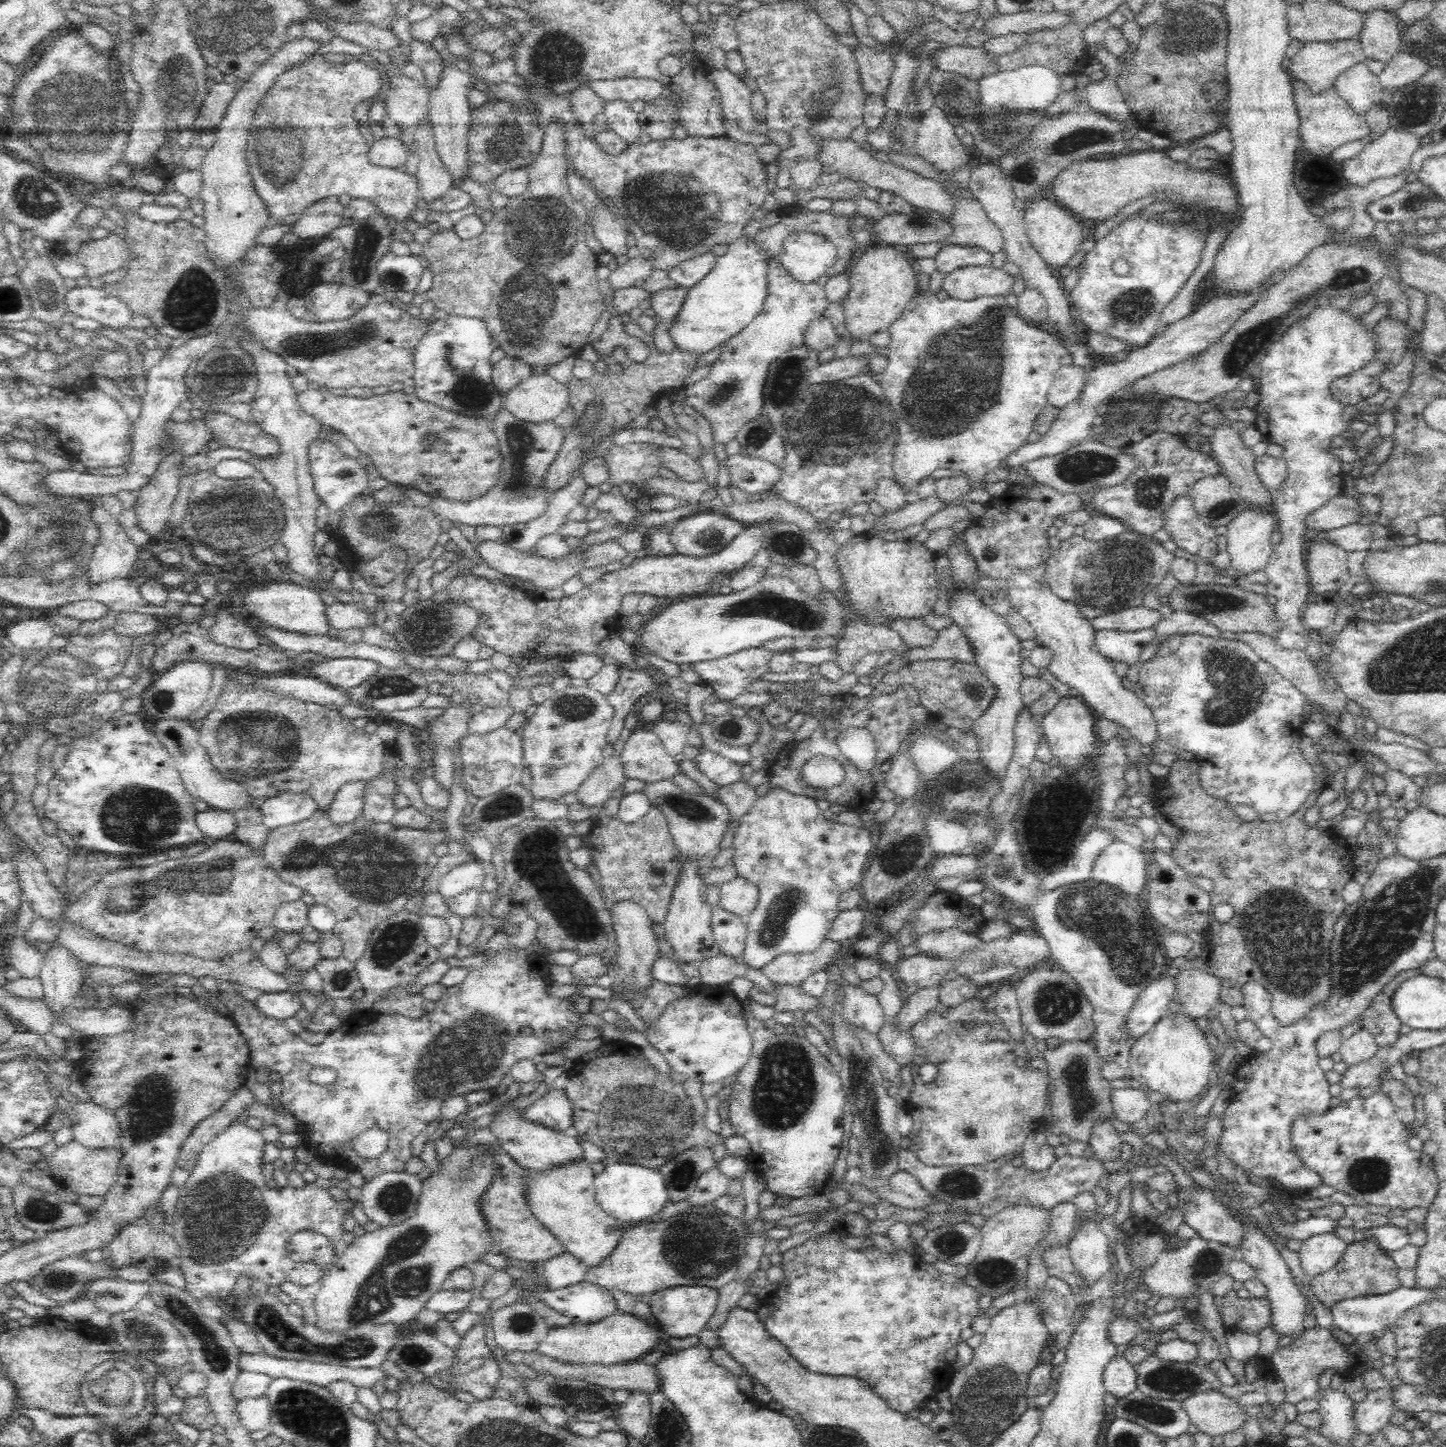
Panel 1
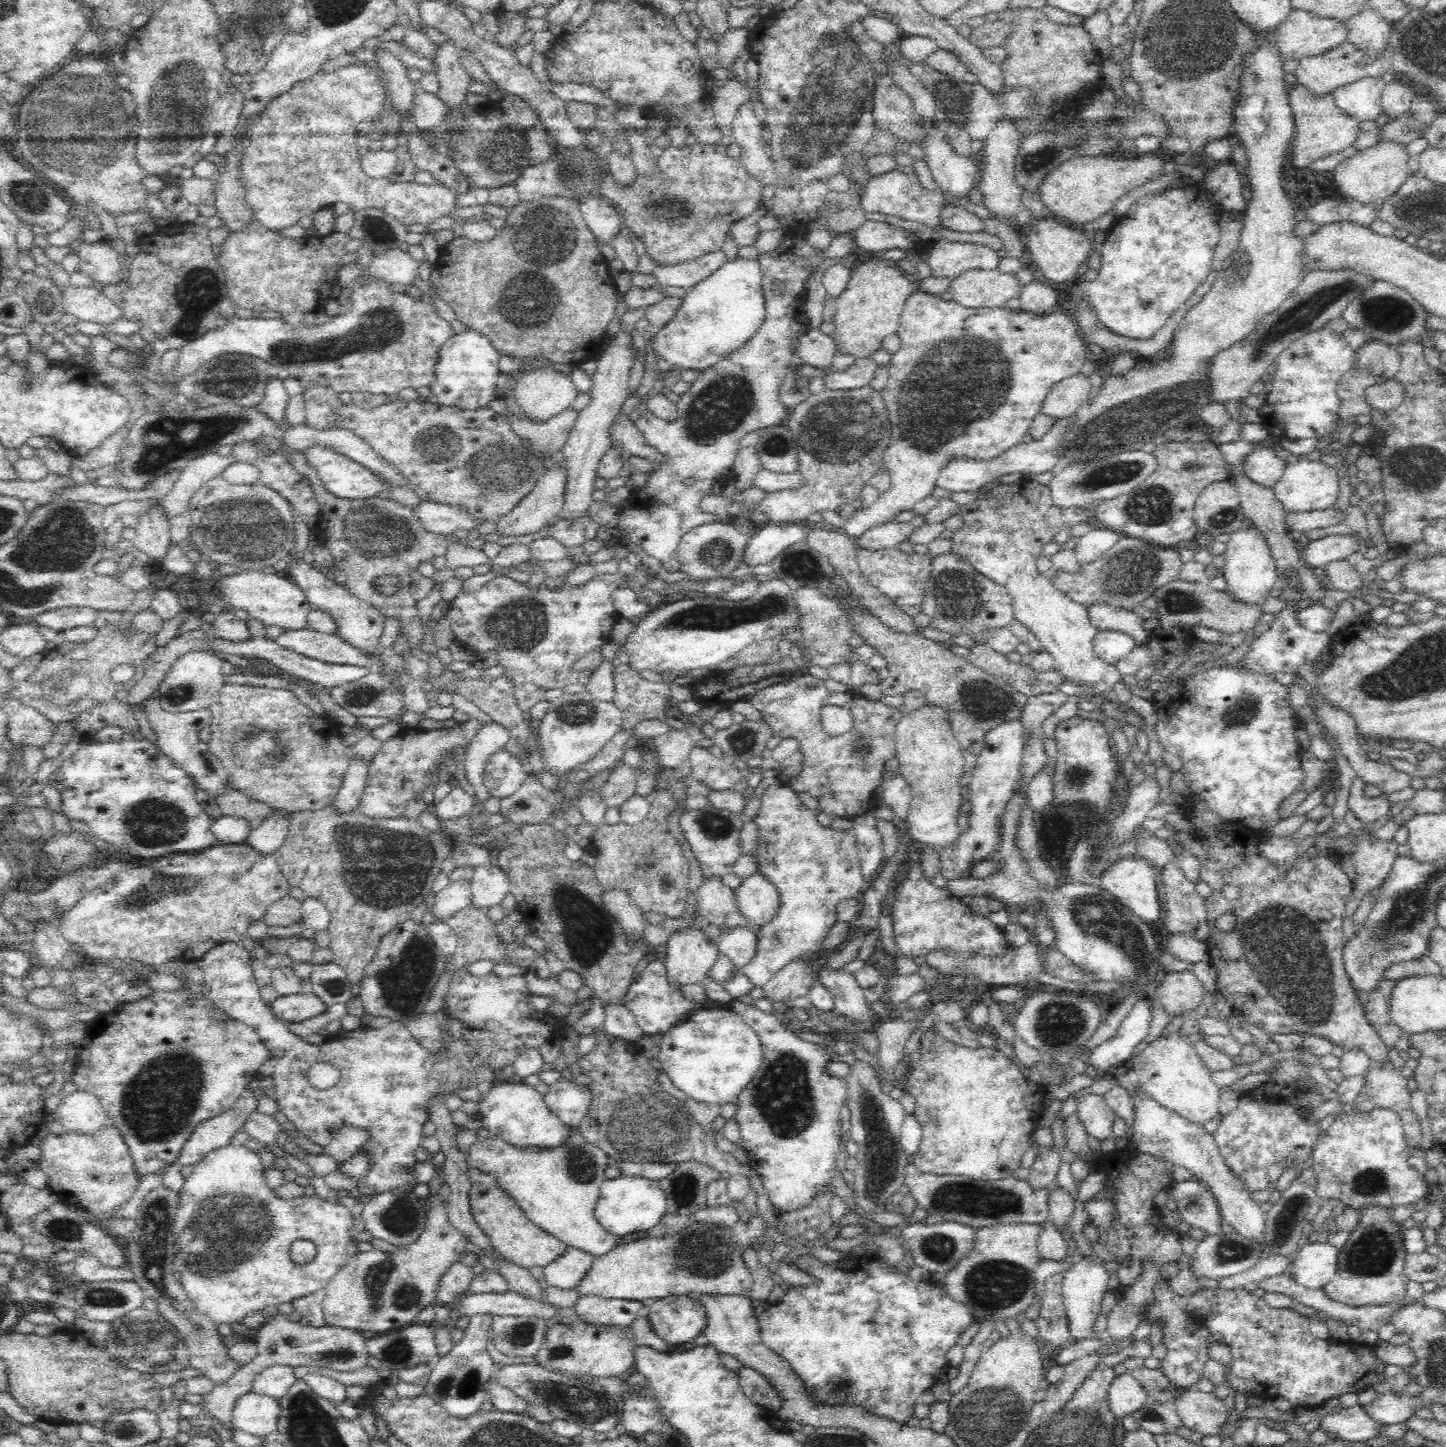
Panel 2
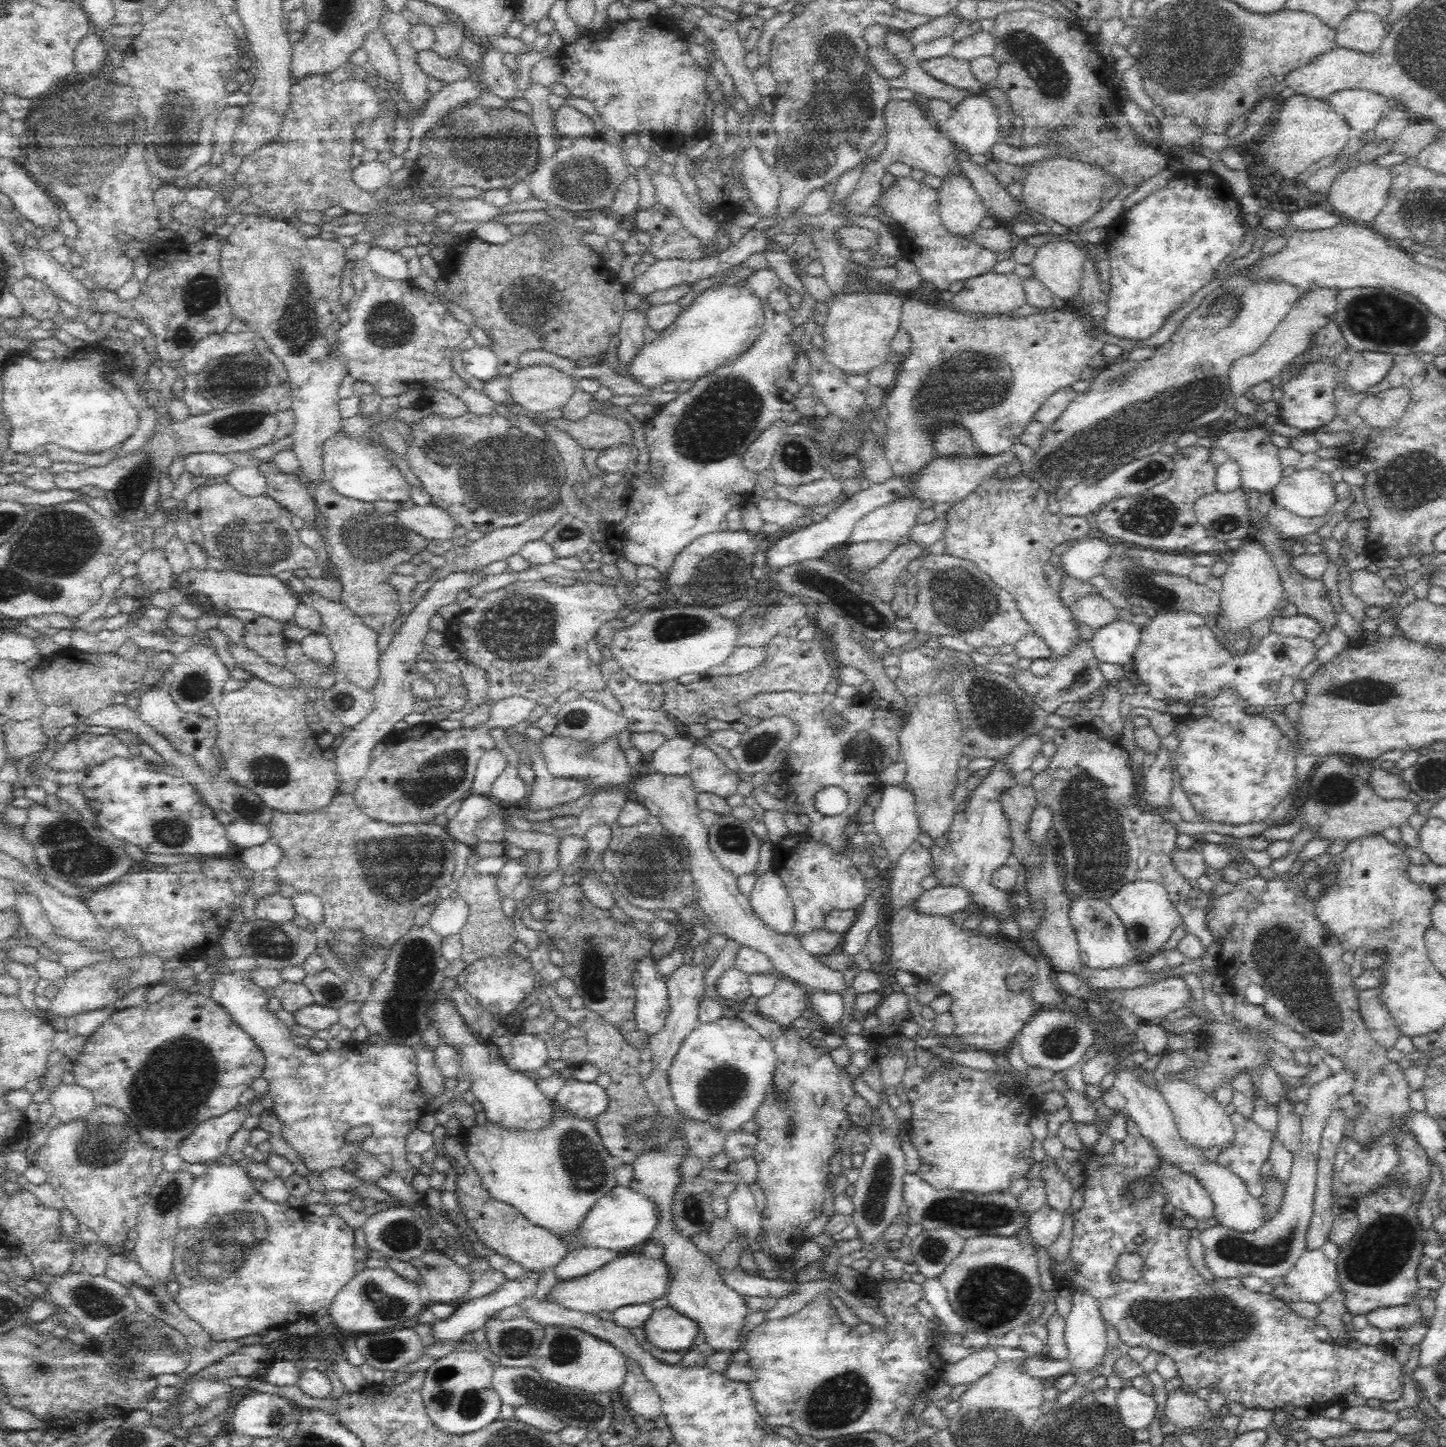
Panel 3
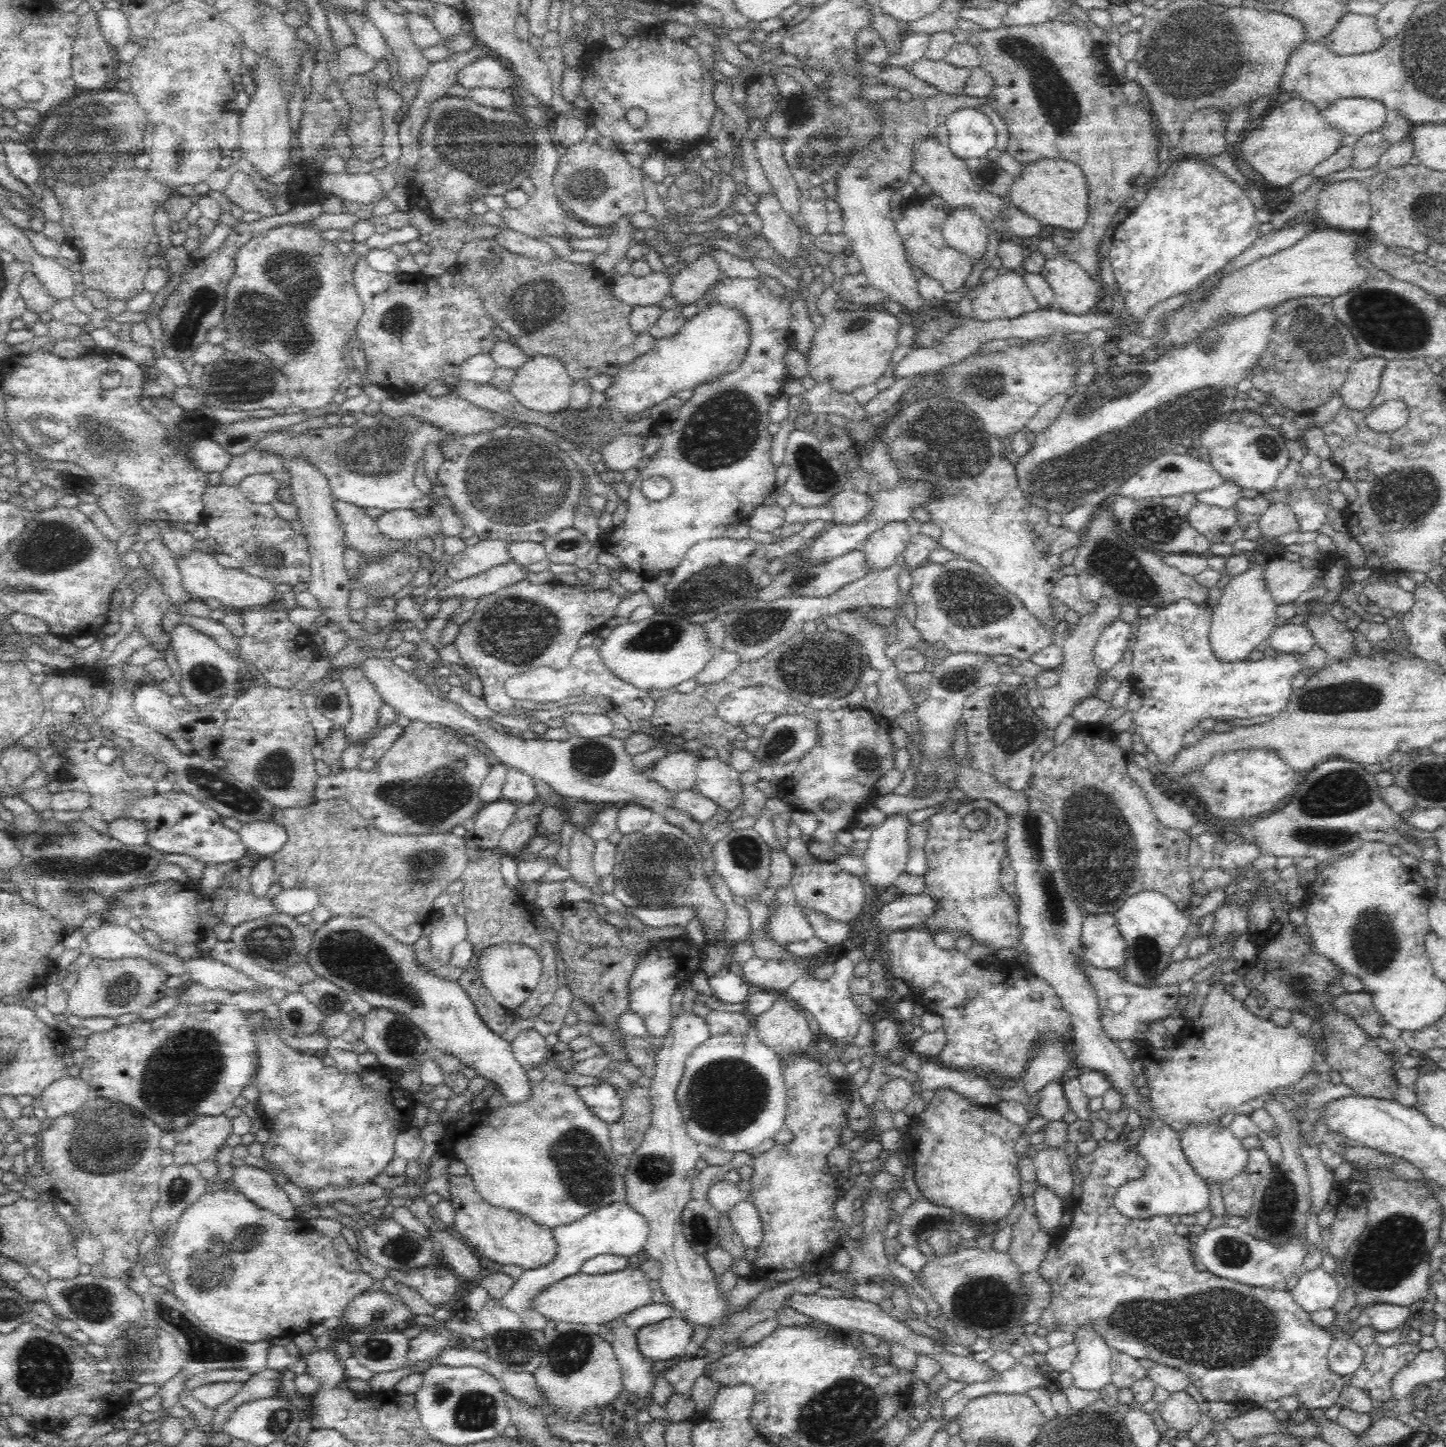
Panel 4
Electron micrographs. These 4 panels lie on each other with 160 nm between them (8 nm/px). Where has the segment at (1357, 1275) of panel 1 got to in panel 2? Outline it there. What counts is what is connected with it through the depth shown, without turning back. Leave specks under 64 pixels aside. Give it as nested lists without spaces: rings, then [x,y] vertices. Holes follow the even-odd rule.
[[[1370,1206],[1359,1209],[1359,1224],[1339,1250],[1336,1272],[1322,1289],[1328,1298],[1350,1306],[1398,1300],[1406,1296],[1405,1282],[1409,1279],[1403,1271],[1406,1254],[1400,1234],[1403,1226],[1394,1222],[1391,1210]]]

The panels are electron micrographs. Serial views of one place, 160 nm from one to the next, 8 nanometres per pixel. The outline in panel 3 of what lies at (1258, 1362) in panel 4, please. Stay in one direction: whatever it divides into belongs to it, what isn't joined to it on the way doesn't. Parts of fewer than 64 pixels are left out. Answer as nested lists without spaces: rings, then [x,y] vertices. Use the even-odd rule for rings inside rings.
[[[1128,1118],[1127,1120],[1127,1132],[1128,1135],[1122,1142],[1114,1142],[1114,1146],[1110,1151],[1110,1154],[1106,1156],[1092,1156],[1092,1157],[1106,1157],[1110,1160],[1110,1157],[1114,1158],[1114,1164],[1112,1168],[1108,1168],[1106,1172],[1102,1172],[1100,1168],[1100,1174],[1106,1174],[1106,1176],[1096,1176],[1094,1172],[1094,1160],[1090,1158],[1088,1163],[1084,1164],[1083,1173],[1085,1175],[1085,1184],[1084,1188],[1084,1205],[1080,1210],[1075,1214],[1074,1218],[1074,1235],[1071,1243],[1071,1248],[1068,1256],[1062,1260],[1060,1263],[1056,1261],[1051,1262],[1051,1268],[1054,1268],[1054,1283],[1055,1286],[1061,1288],[1069,1288],[1071,1291],[1074,1289],[1081,1289],[1086,1287],[1090,1289],[1098,1301],[1101,1302],[1100,1310],[1102,1319],[1108,1325],[1111,1325],[1115,1330],[1118,1331],[1120,1336],[1120,1342],[1123,1345],[1124,1351],[1129,1348],[1134,1348],[1141,1346],[1142,1348],[1149,1349],[1150,1351],[1156,1351],[1160,1357],[1166,1355],[1172,1359],[1176,1365],[1177,1376],[1182,1378],[1181,1390],[1184,1390],[1190,1394],[1195,1394],[1200,1388],[1208,1388],[1210,1385],[1218,1385],[1218,1391],[1222,1393],[1224,1399],[1227,1402],[1240,1402],[1244,1408],[1250,1407],[1262,1407],[1266,1410],[1271,1410],[1273,1408],[1284,1408],[1284,1406],[1305,1406],[1310,1407],[1313,1404],[1319,1402],[1328,1402],[1332,1400],[1334,1402],[1339,1402],[1348,1394],[1355,1394],[1356,1396],[1362,1397],[1364,1399],[1377,1398],[1384,1402],[1387,1406],[1398,1406],[1401,1404],[1402,1400],[1402,1382],[1400,1382],[1400,1376],[1402,1375],[1402,1365],[1397,1361],[1397,1358],[1394,1354],[1393,1348],[1388,1348],[1385,1346],[1384,1342],[1381,1342],[1379,1345],[1353,1345],[1348,1344],[1332,1344],[1327,1341],[1320,1341],[1314,1336],[1312,1328],[1316,1325],[1314,1321],[1311,1321],[1309,1318],[1304,1318],[1294,1314],[1282,1301],[1281,1298],[1272,1295],[1272,1293],[1261,1293],[1260,1291],[1252,1291],[1244,1286],[1241,1278],[1215,1278],[1215,1280],[1206,1280],[1203,1276],[1199,1275],[1199,1272],[1194,1269],[1192,1261],[1188,1258],[1188,1244],[1190,1240],[1190,1231],[1174,1231],[1174,1226],[1168,1224],[1163,1214],[1163,1208],[1167,1204],[1167,1201],[1162,1195],[1160,1189],[1152,1189],[1148,1191],[1140,1200],[1134,1198],[1132,1195],[1132,1189],[1130,1186],[1134,1182],[1152,1182],[1156,1172],[1160,1172],[1160,1160],[1156,1156],[1154,1147],[1151,1146],[1151,1143],[1147,1141],[1146,1138],[1142,1137],[1140,1130],[1135,1126],[1135,1123]],[[1136,1236],[1144,1237],[1144,1242],[1138,1245],[1134,1243],[1134,1238]],[[1128,1253],[1138,1253],[1144,1260],[1144,1266],[1141,1270],[1141,1277],[1138,1281],[1126,1281],[1123,1280],[1120,1275],[1118,1275],[1118,1268],[1116,1267],[1118,1258],[1124,1254]]]

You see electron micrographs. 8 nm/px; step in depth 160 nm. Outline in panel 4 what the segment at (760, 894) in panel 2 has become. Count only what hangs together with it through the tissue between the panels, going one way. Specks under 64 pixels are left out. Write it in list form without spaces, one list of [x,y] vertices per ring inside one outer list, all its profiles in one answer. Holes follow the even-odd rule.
[[[789,886],[774,887],[772,904],[774,906],[768,908],[768,922],[764,923],[764,927],[775,941],[788,945],[808,940],[815,934]]]

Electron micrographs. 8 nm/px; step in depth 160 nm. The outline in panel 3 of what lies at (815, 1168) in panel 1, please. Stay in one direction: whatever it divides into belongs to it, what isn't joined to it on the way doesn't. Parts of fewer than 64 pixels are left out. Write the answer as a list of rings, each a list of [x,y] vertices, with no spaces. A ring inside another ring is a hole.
[[[738,1010],[731,1015],[758,1031],[758,1034],[772,1045],[775,1052],[776,1066],[774,1066],[772,1082],[767,1088],[761,1106],[758,1106],[754,1114],[753,1122],[758,1126],[754,1136],[758,1138],[758,1142],[752,1152],[752,1158],[757,1164],[755,1183],[760,1186],[766,1197],[766,1208],[761,1211],[764,1230],[764,1241],[760,1243],[762,1252],[766,1256],[768,1251],[772,1251],[776,1255],[792,1257],[803,1242],[812,1239],[810,1235],[805,1234],[804,1228],[822,1214],[824,1192],[830,1186],[830,1159],[839,1152],[844,1137],[850,1129],[844,1108],[852,1098],[855,1098],[856,1093],[846,1070],[835,1064],[830,1054],[816,1052],[816,1047],[806,1041],[806,1035],[797,1031],[795,1027],[778,1025],[764,1018],[757,1010]]]

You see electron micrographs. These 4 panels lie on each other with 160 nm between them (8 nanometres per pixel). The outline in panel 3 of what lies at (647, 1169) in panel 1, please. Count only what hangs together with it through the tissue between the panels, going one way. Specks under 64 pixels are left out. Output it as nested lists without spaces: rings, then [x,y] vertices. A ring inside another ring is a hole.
[[[616,1185],[609,1193],[603,1194],[584,1220],[581,1234],[574,1238],[562,1237],[568,1250],[575,1247],[600,1247],[615,1253],[628,1252],[630,1248],[644,1244],[659,1224],[660,1210],[650,1195],[634,1187]]]

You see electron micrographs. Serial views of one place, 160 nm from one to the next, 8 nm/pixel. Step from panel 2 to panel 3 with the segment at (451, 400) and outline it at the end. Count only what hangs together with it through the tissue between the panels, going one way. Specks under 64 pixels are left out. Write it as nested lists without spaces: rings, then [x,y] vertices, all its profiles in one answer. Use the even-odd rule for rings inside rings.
[[[469,342],[460,356],[464,370],[478,380],[488,382],[498,374],[497,355],[489,347]]]

